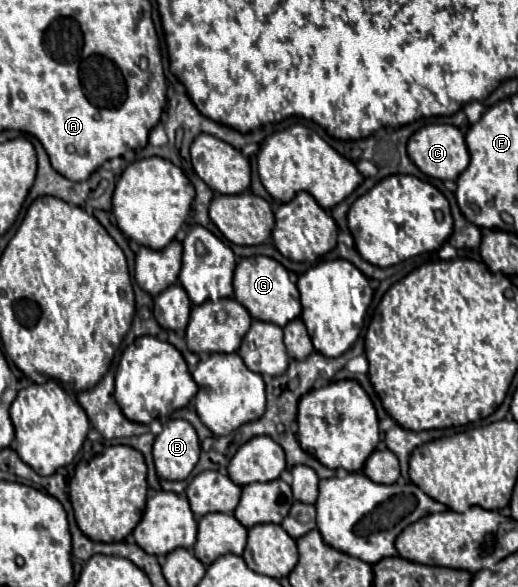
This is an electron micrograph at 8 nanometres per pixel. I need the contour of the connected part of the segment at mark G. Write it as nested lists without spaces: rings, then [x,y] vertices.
[[[264,255],[246,257],[238,263],[234,271],[234,299],[238,299],[238,303],[242,303],[254,319],[280,327],[290,323],[290,319],[298,319],[302,309],[298,287],[292,283],[290,273],[278,261]]]

